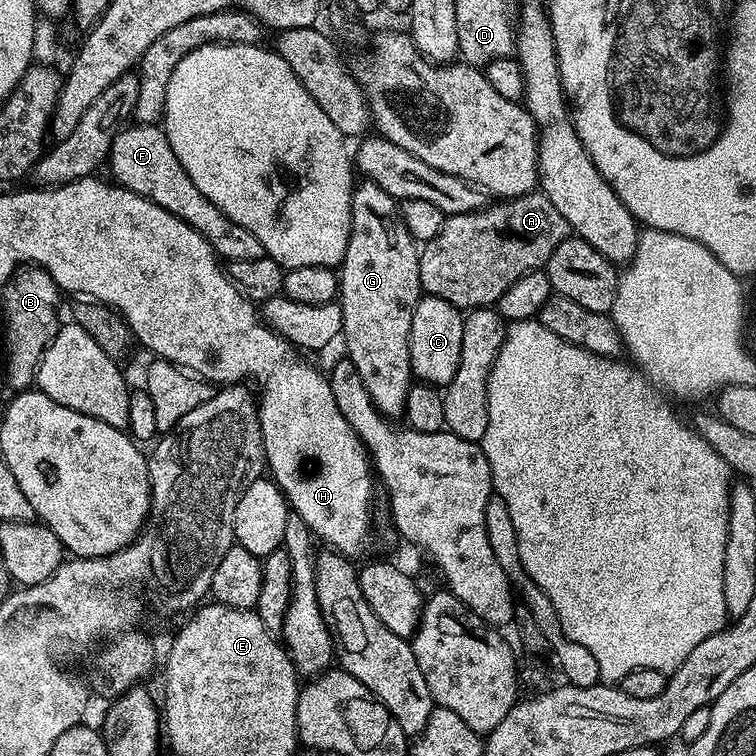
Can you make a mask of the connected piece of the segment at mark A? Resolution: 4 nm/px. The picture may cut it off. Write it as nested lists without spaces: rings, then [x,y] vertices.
[[[533,190],[524,196],[492,203],[479,212],[447,217],[442,230],[438,230],[438,234],[434,234],[434,238],[419,249],[420,286],[427,295],[442,298],[461,310],[495,305],[496,300],[502,298],[502,294],[506,294],[506,290],[510,290],[518,278],[522,278],[522,274],[543,269],[550,254],[554,254],[554,250],[558,250],[558,246],[570,235],[566,218],[558,214],[558,210],[554,210],[551,202],[539,191]]]

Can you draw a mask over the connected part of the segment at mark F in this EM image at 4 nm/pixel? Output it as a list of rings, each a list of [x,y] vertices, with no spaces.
[[[139,122],[133,125],[133,128],[121,127],[108,155],[107,163],[110,168],[112,164],[115,183],[162,206],[162,210],[170,210],[170,214],[194,226],[194,230],[198,230],[198,234],[210,242],[217,256],[225,261],[253,260],[265,256],[262,242],[258,242],[250,230],[238,226],[238,222],[230,222],[230,218],[226,218],[226,214],[222,214],[222,210],[218,210],[218,206],[214,206],[214,202],[210,202],[210,198],[206,198],[206,194],[202,194],[202,190],[190,182],[190,174],[182,170],[182,162],[178,162],[178,154],[174,154],[163,127]]]

